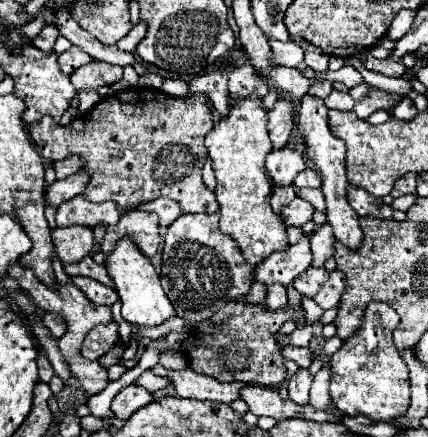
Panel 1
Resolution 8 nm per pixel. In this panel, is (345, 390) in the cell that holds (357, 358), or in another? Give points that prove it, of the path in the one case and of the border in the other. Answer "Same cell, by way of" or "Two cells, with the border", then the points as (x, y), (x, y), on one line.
Same cell, by way of (343, 381)

